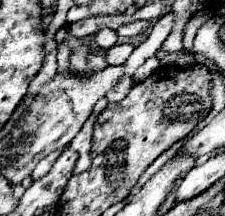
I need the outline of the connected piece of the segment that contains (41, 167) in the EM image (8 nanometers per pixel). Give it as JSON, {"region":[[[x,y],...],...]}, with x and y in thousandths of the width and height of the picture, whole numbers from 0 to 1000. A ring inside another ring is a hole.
{"region":[[[244,699],[244,708],[227,708],[227,718],[209,718],[200,736],[182,736],[173,755],[164,755],[164,773],[147,782],[147,801],[138,801],[138,819],[147,819],[147,838],[164,838],[164,829],[182,829],[218,782],[227,782],[227,764],[236,764],[236,745],[253,736],[253,718],[262,718],[271,699]]]}

